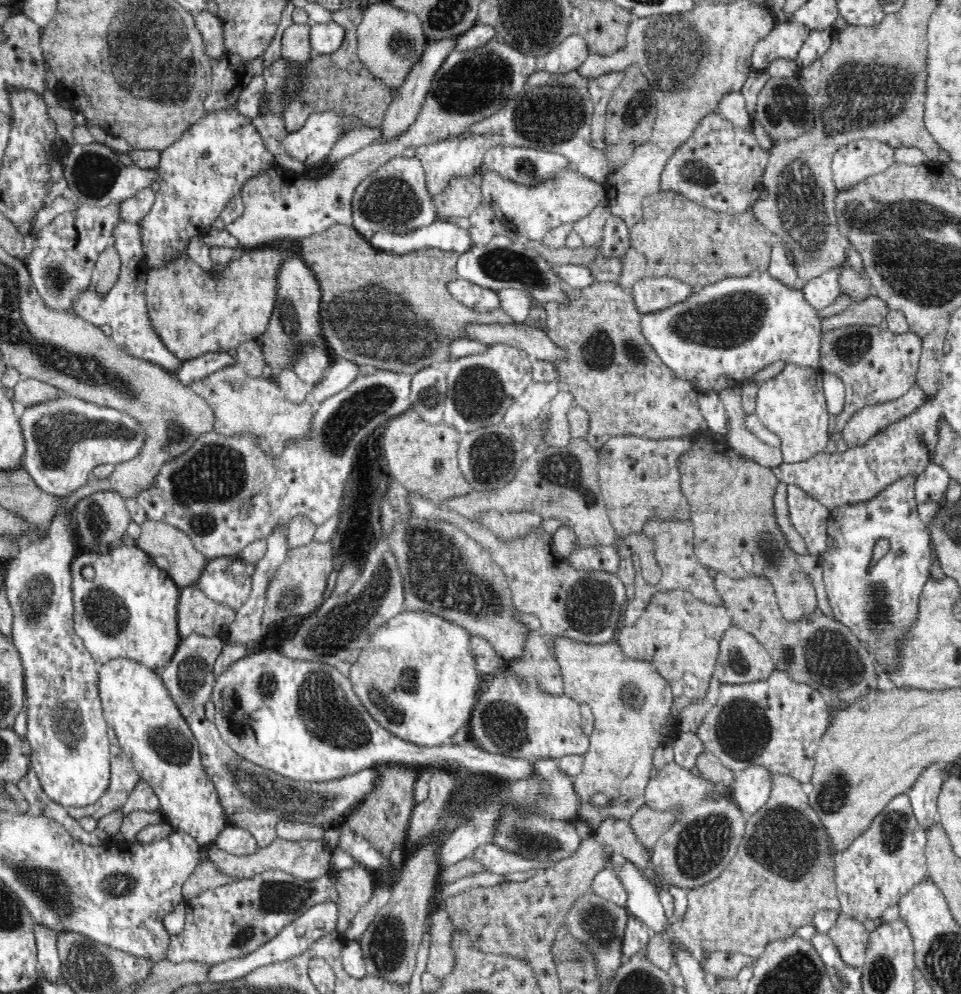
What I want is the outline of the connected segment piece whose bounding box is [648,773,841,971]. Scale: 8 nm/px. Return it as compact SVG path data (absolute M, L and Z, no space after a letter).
M772 774L770 776L772 779L772 786L770 786L769 799L766 801L764 806L761 806L754 814L746 818L746 826L744 826L744 836L740 846L738 846L738 852L736 856L732 858L732 862L728 864L726 870L714 879L713 882L706 884L704 886L692 887L687 889L687 908L684 912L684 918L682 920L672 920L670 923L670 928L664 931L662 934L656 934L656 936L651 937L648 944L648 959L650 963L654 963L656 967L667 971L669 967L675 962L675 948L673 945L680 945L684 947L690 955L701 956L703 953L711 952L730 952L730 953L740 953L742 955L748 955L756 959L766 946L768 942L776 941L782 938L789 938L791 935L795 934L795 930L801 928L802 926L810 925L813 922L813 917L820 910L832 910L839 912L841 905L838 898L838 892L835 882L834 866L836 866L836 856L834 856L834 851L830 849L830 835L826 833L822 821L820 821L820 816L814 811L810 801L808 800L808 795L802 791L802 785L798 780L790 777L790 775L783 774Z

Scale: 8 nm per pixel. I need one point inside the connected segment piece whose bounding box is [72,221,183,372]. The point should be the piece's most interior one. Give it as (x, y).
(124, 309)

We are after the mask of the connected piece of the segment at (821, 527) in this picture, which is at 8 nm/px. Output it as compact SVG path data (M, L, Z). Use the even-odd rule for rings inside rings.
M794 484L787 485L786 503L790 523L805 541L806 551L812 556L820 556L827 549L826 520L829 510Z

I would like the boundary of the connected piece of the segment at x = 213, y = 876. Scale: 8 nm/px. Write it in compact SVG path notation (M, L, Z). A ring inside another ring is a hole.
M202 859L182 886L182 895L187 901L206 890L236 882L239 882L238 878L223 874L210 859Z

